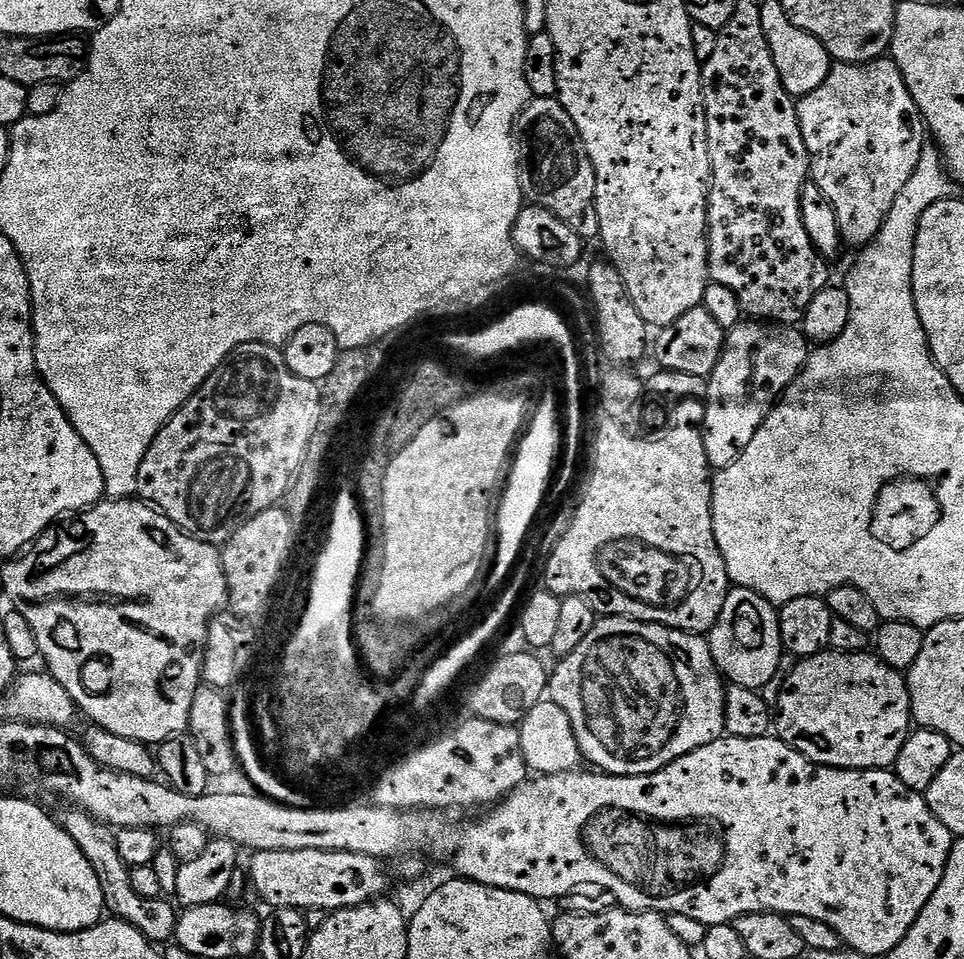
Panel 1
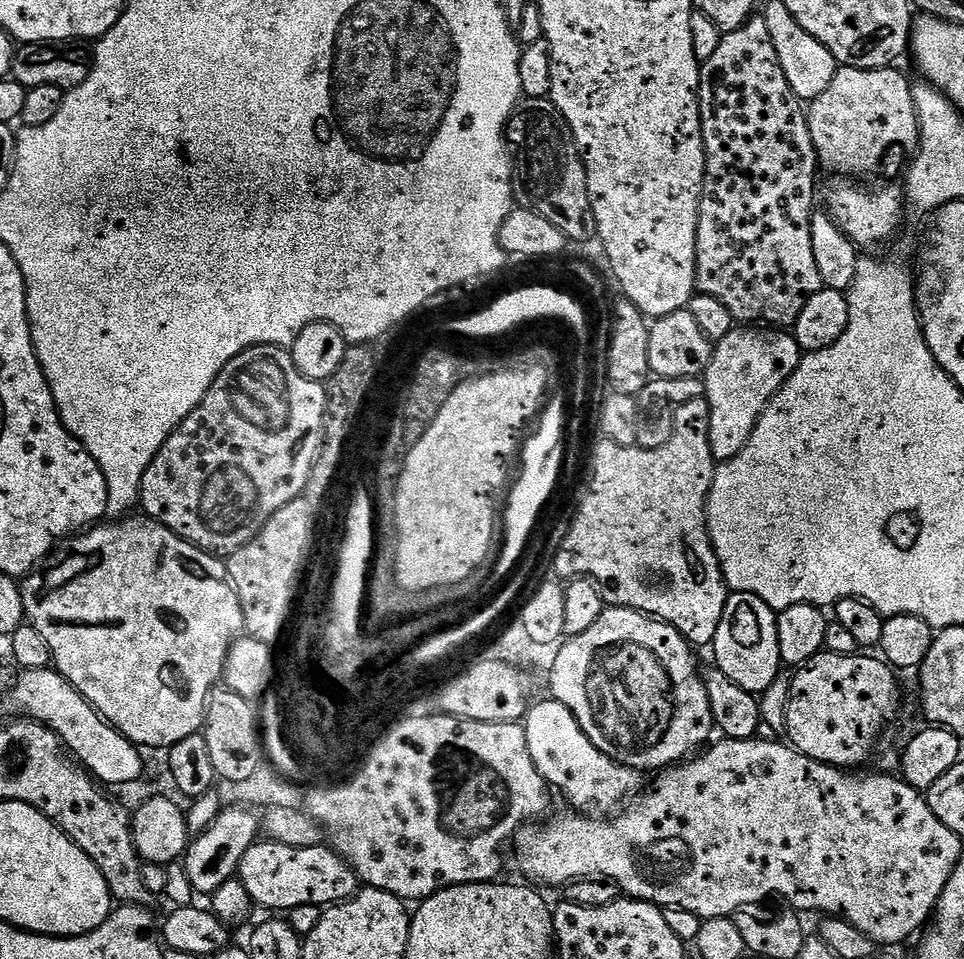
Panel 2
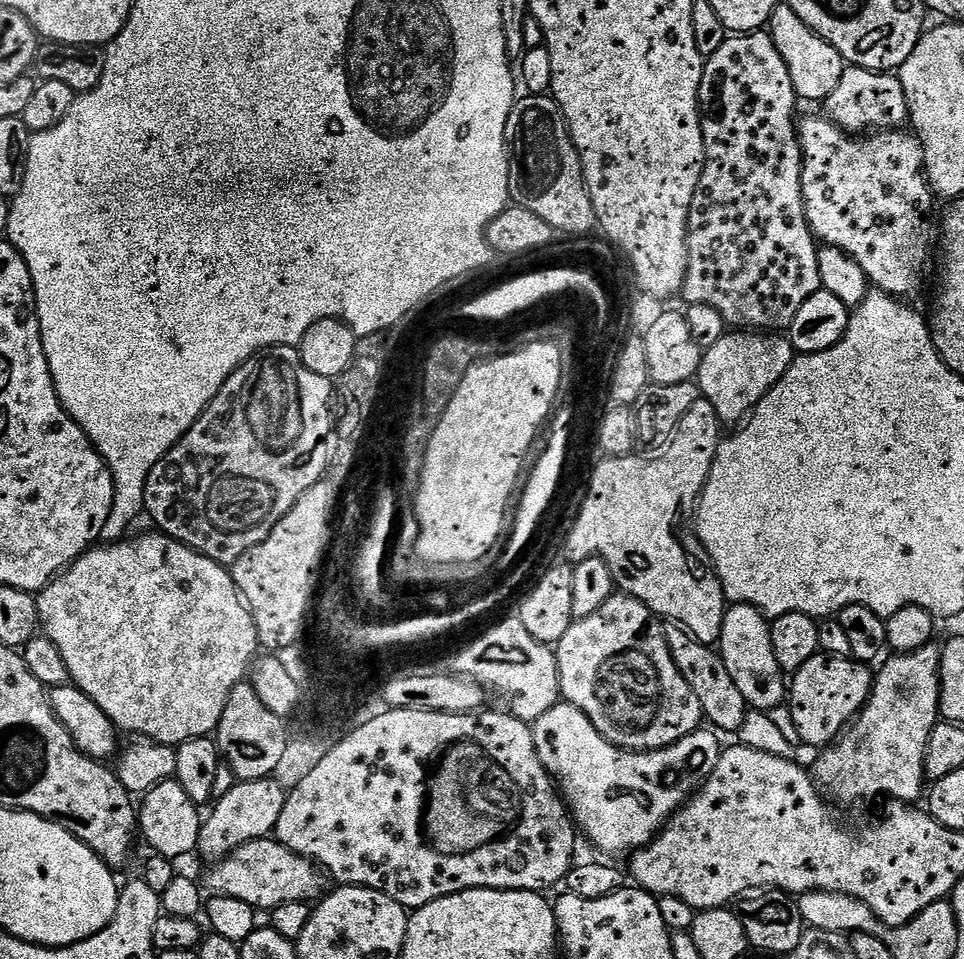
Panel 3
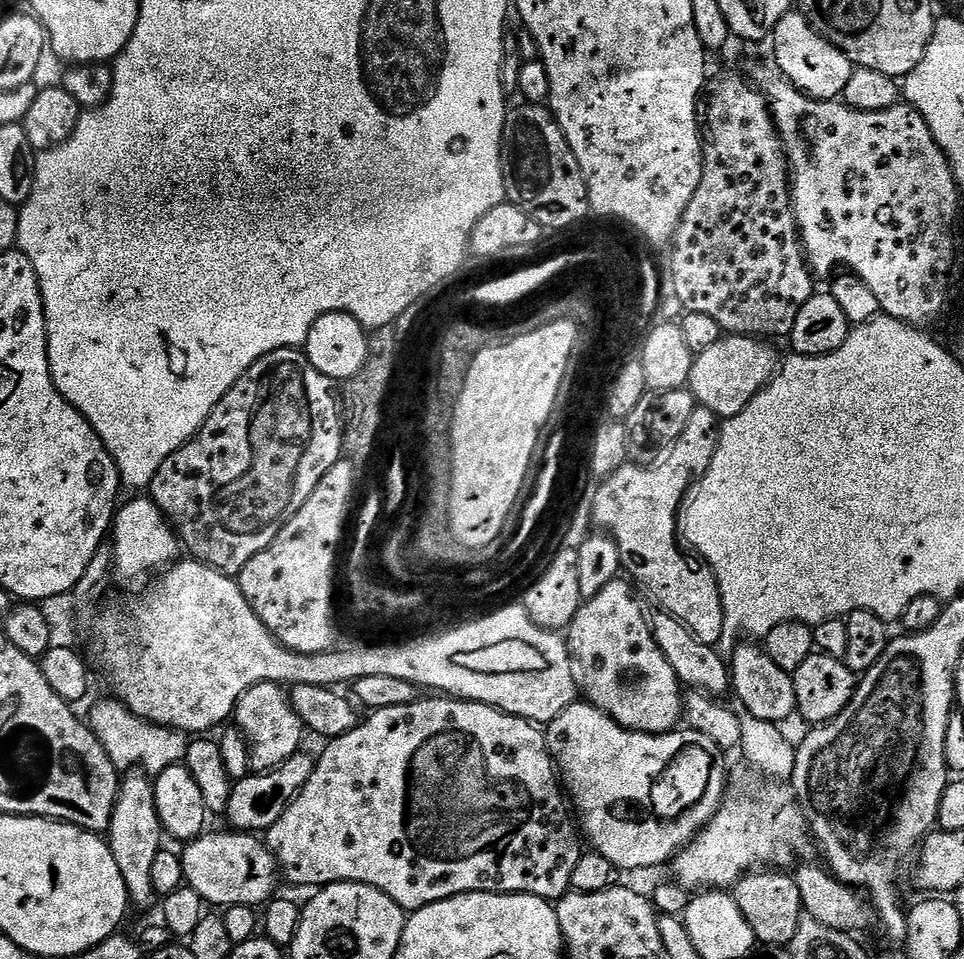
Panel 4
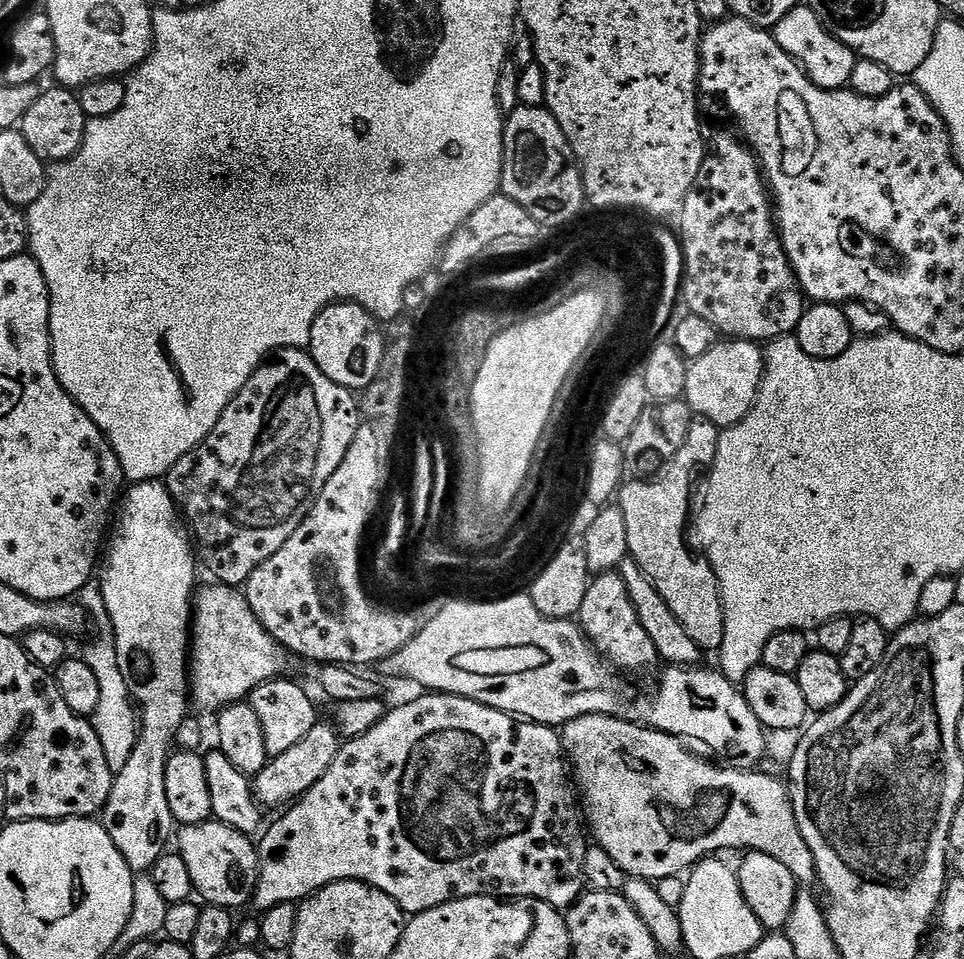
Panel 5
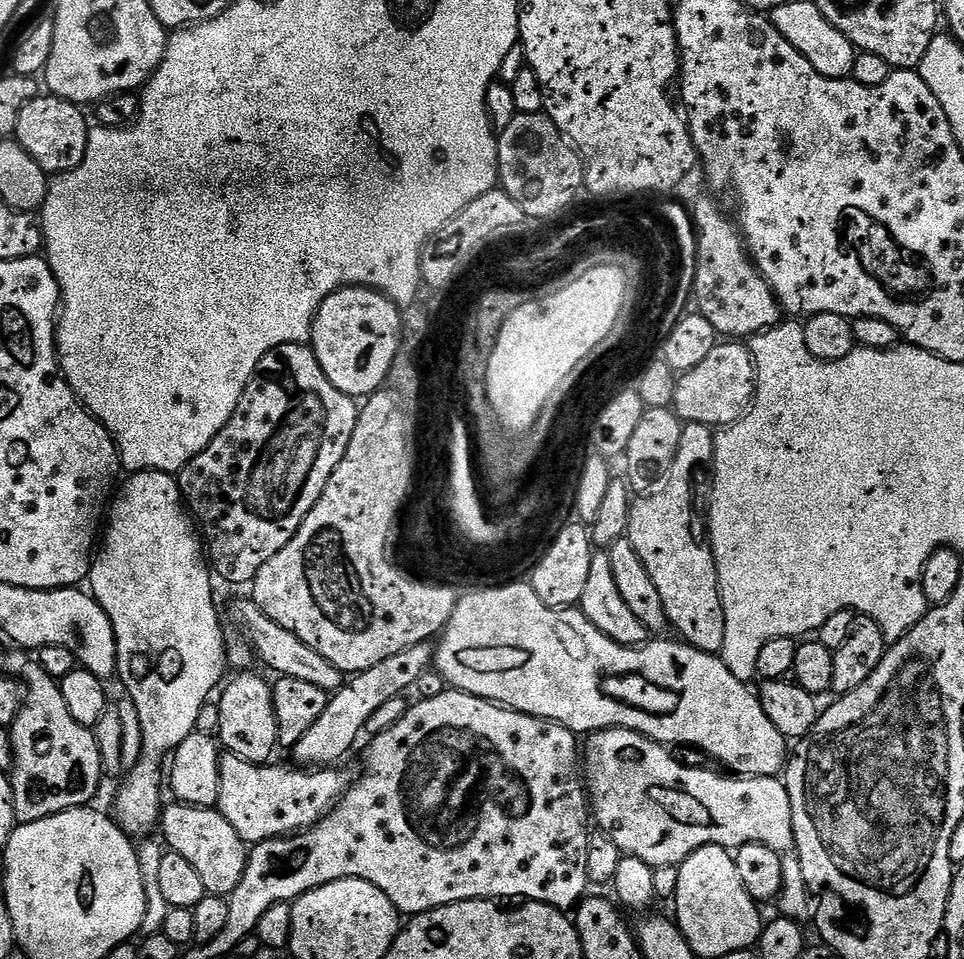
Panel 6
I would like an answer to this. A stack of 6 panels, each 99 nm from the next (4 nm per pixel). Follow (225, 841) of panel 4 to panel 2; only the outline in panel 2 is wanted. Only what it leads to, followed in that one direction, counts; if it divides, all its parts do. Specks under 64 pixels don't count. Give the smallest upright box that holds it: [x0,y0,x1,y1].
[238,838,356,914]

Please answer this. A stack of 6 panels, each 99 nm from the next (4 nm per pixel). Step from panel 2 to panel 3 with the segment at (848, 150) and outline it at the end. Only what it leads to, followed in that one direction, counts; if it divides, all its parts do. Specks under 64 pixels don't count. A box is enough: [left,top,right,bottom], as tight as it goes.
[826,67,909,134]

